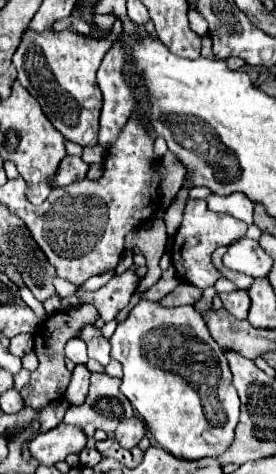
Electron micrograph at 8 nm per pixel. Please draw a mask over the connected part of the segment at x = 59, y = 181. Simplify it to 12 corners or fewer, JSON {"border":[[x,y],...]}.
{"border":[[63,157],[53,187],[85,179],[89,165],[81,157]]}

